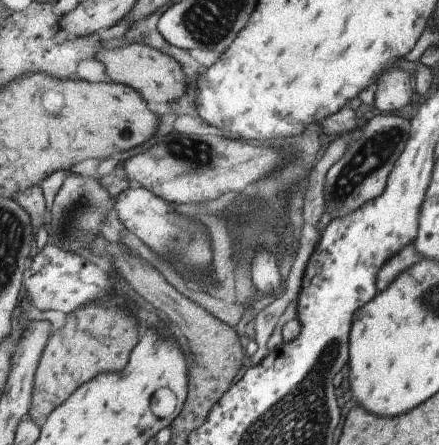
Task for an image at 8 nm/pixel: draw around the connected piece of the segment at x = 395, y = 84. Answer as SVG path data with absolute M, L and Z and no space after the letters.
M400 67L389 69L376 84L374 105L384 113L399 113L416 93L412 75Z

